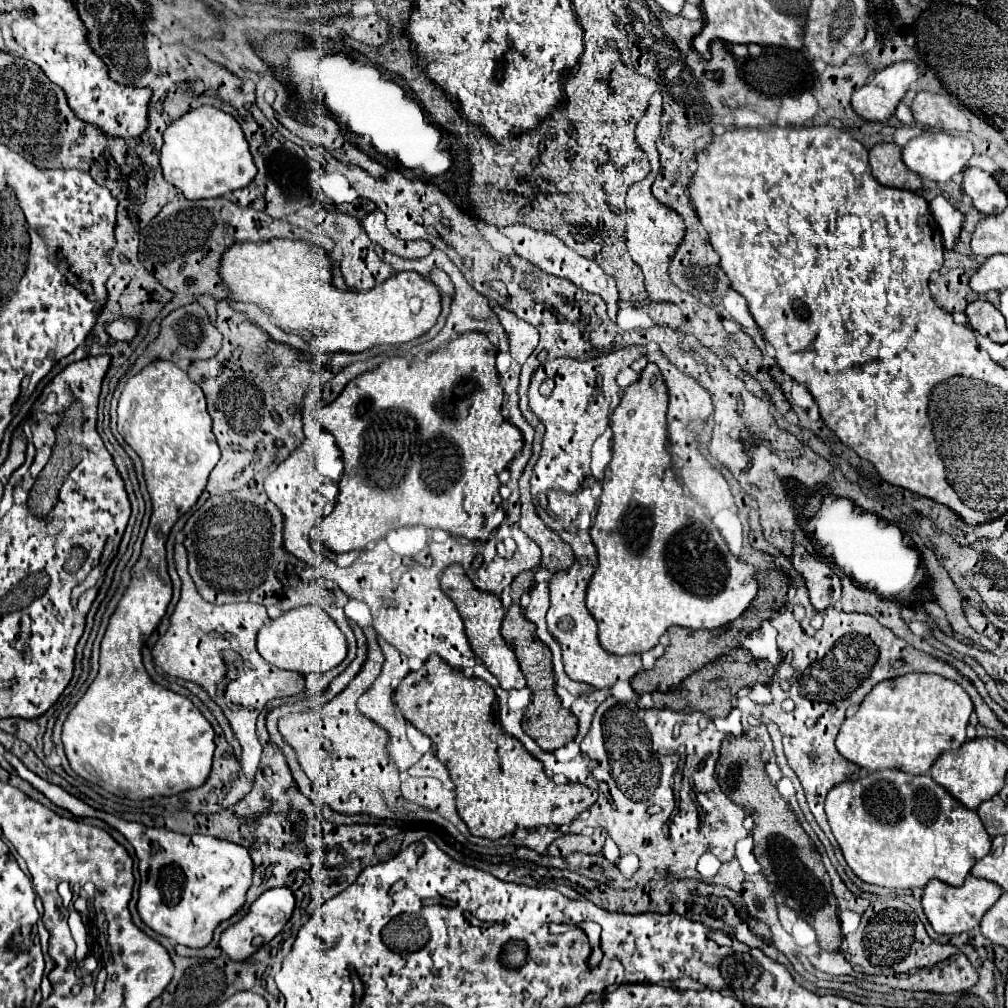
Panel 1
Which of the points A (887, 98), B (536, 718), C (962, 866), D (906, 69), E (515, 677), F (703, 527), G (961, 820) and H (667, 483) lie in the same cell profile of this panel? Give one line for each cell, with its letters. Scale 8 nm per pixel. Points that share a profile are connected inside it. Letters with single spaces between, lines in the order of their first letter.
A D
B
C G
E
F H

